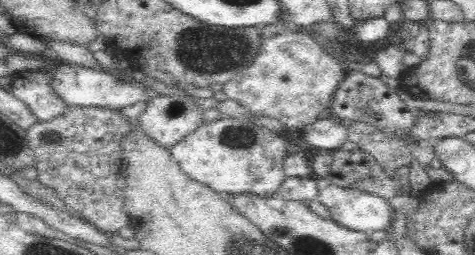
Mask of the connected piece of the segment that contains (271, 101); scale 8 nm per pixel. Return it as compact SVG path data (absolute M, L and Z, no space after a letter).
M286 28L282 33L261 40L252 62L224 84L223 92L248 114L270 117L285 129L298 130L312 124L347 72L341 61L310 33Z

